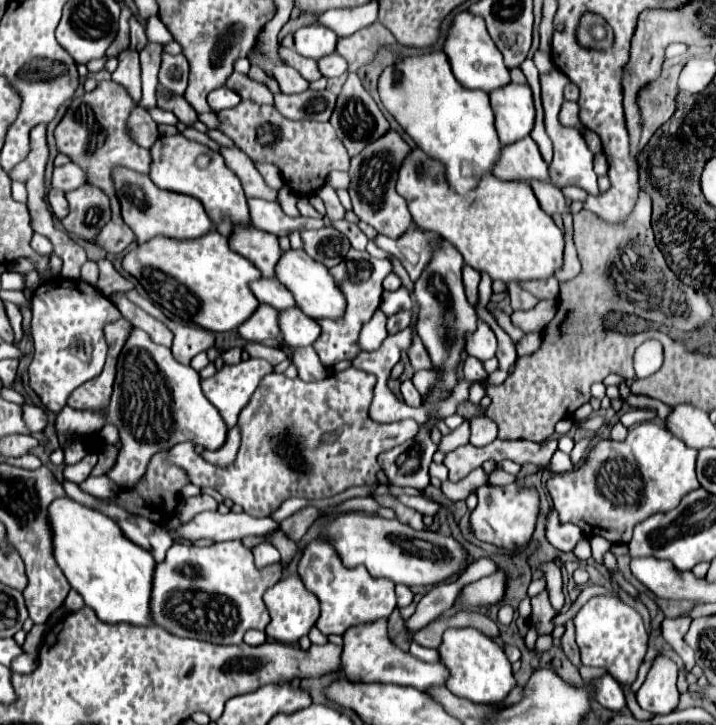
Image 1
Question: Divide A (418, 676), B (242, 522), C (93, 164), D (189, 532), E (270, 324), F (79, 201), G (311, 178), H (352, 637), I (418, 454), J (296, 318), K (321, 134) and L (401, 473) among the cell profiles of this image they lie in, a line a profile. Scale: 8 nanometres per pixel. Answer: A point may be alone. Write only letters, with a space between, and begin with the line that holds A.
A H
B D
C
E
F
G K
I L
J

